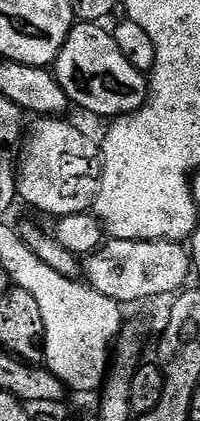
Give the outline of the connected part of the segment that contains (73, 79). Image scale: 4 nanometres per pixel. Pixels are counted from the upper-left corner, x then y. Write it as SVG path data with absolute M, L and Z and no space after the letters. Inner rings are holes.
M77 22L73 26L56 58L54 74L69 104L76 106L77 103L82 110L92 115L129 115L150 98L145 72L134 69L134 65L126 61L111 30L100 23Z

